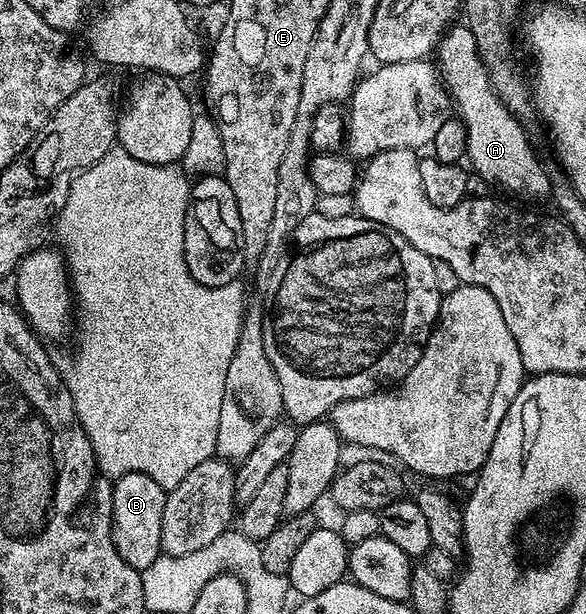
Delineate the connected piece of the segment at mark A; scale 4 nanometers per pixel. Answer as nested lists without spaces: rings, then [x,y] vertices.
[[[461,23],[449,27],[439,41],[435,57],[444,86],[452,99],[454,112],[466,127],[467,159],[473,165],[472,170],[490,186],[497,185],[519,197],[539,199],[545,196],[551,189],[551,179],[521,127],[522,122],[504,106],[499,95],[496,94],[487,67],[479,56],[476,38],[473,37],[472,31]]]

